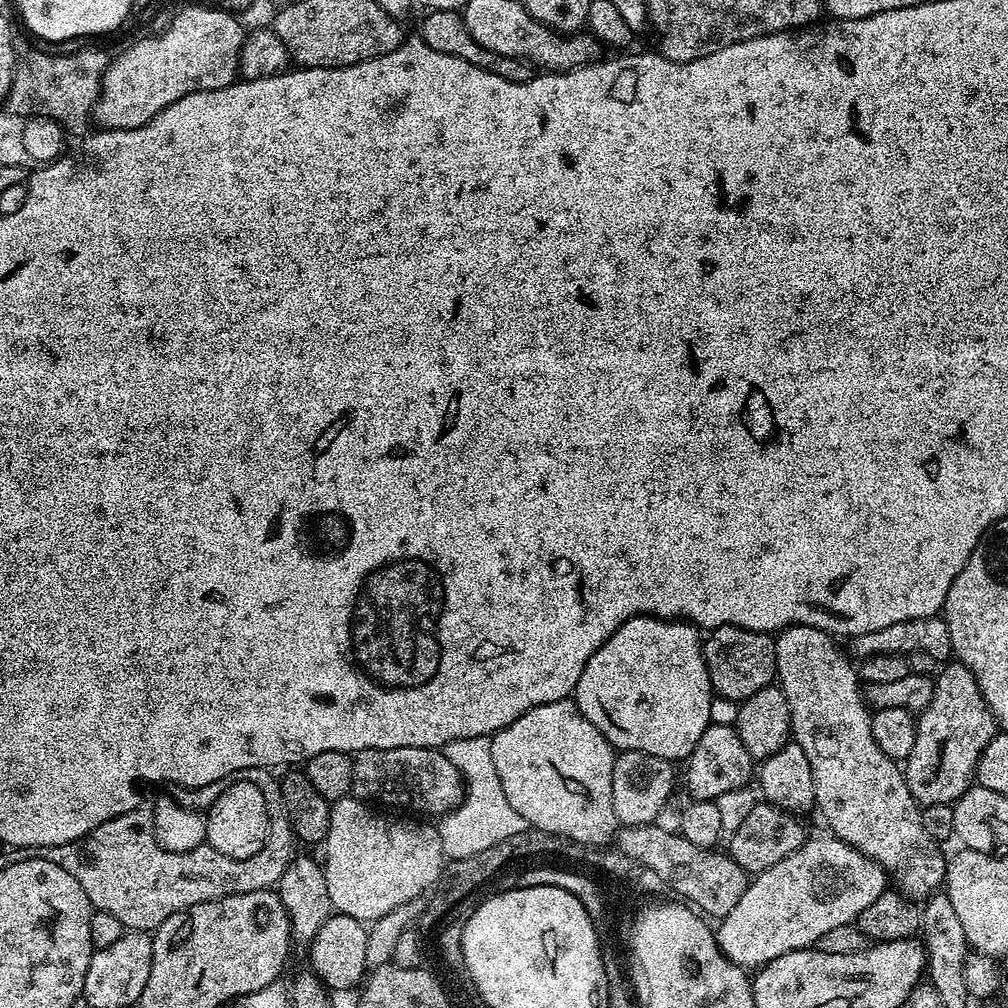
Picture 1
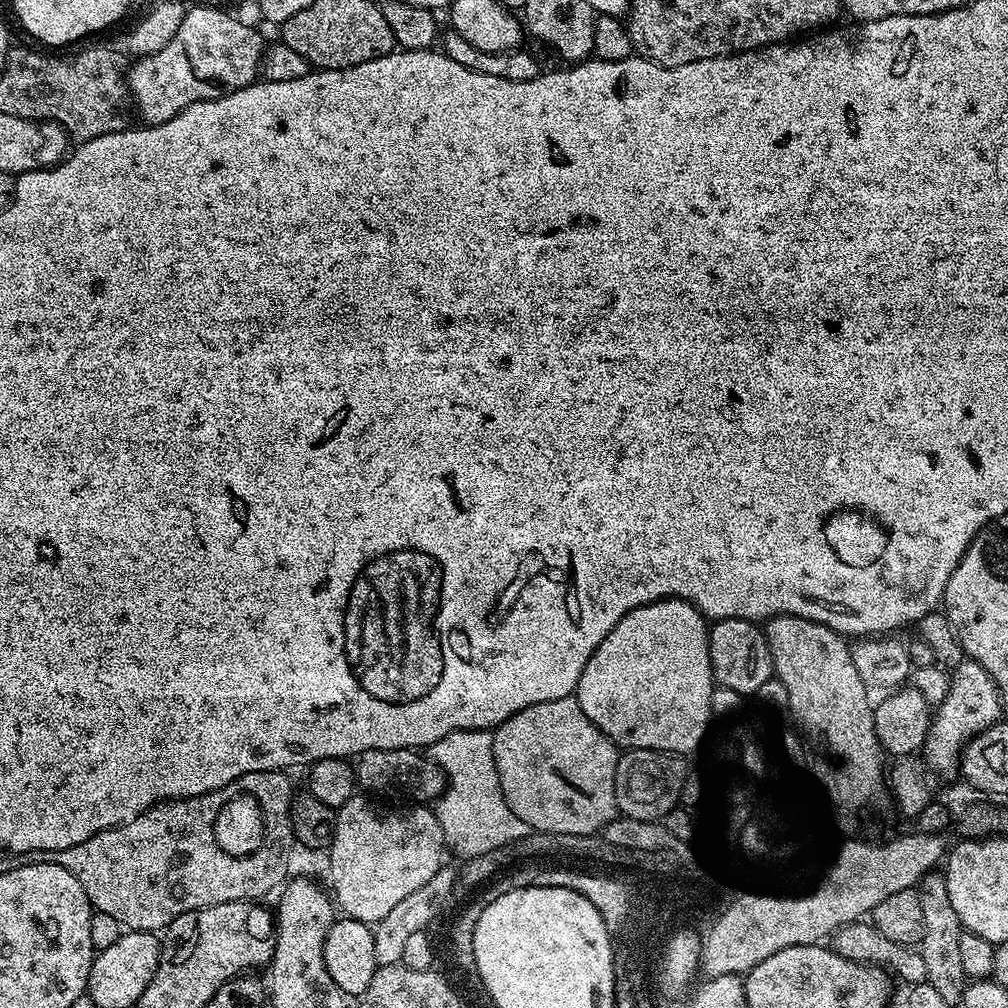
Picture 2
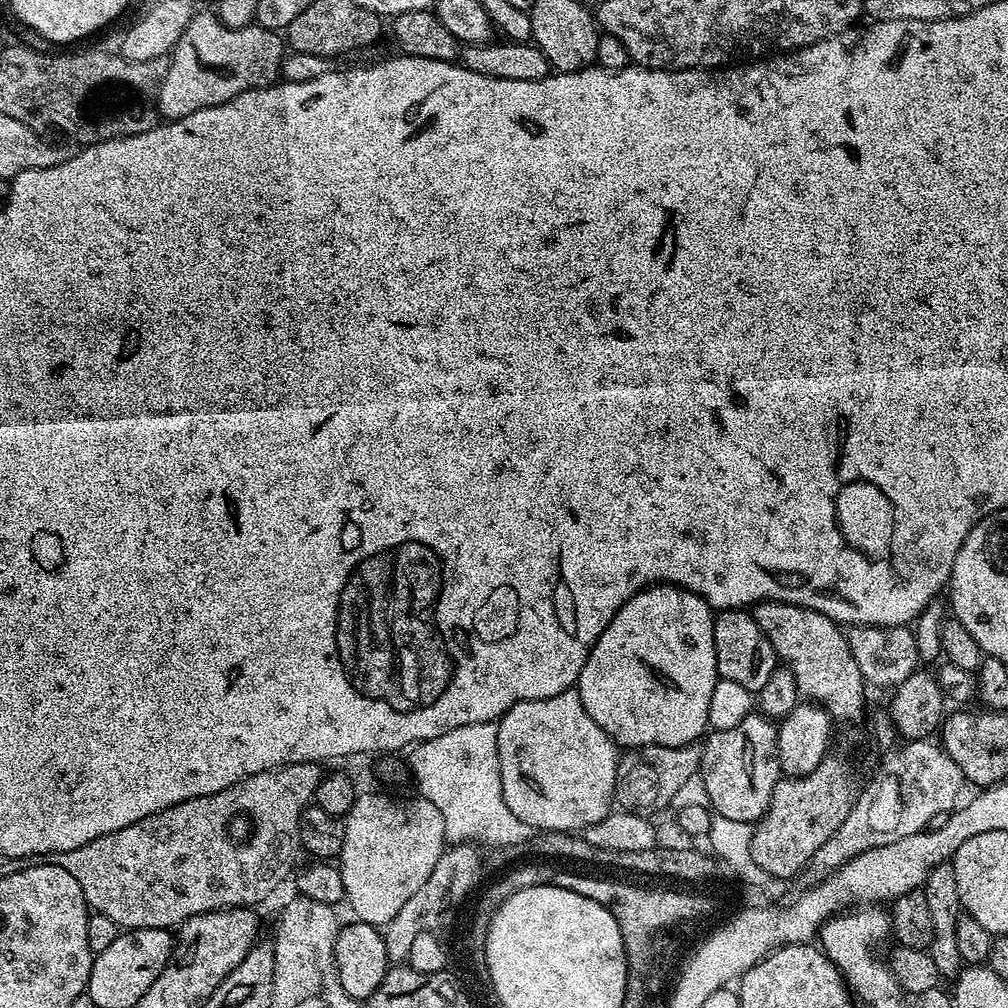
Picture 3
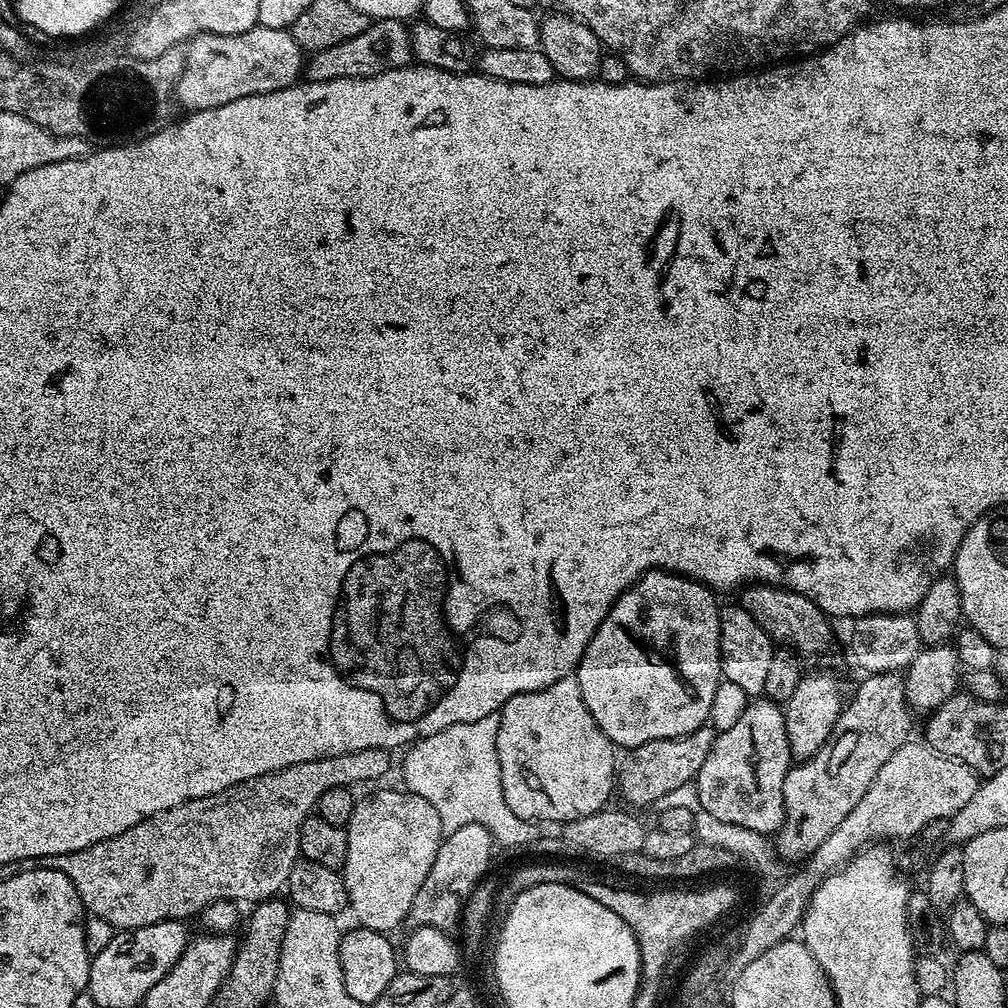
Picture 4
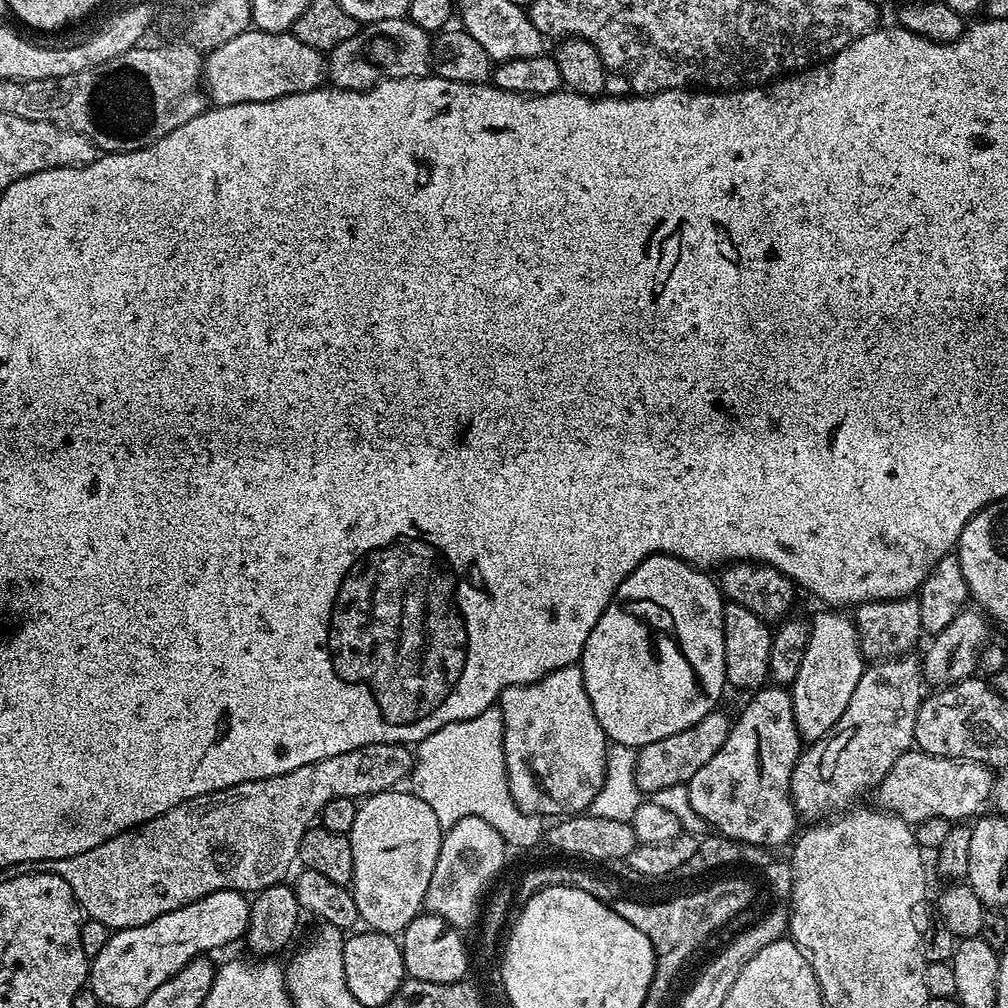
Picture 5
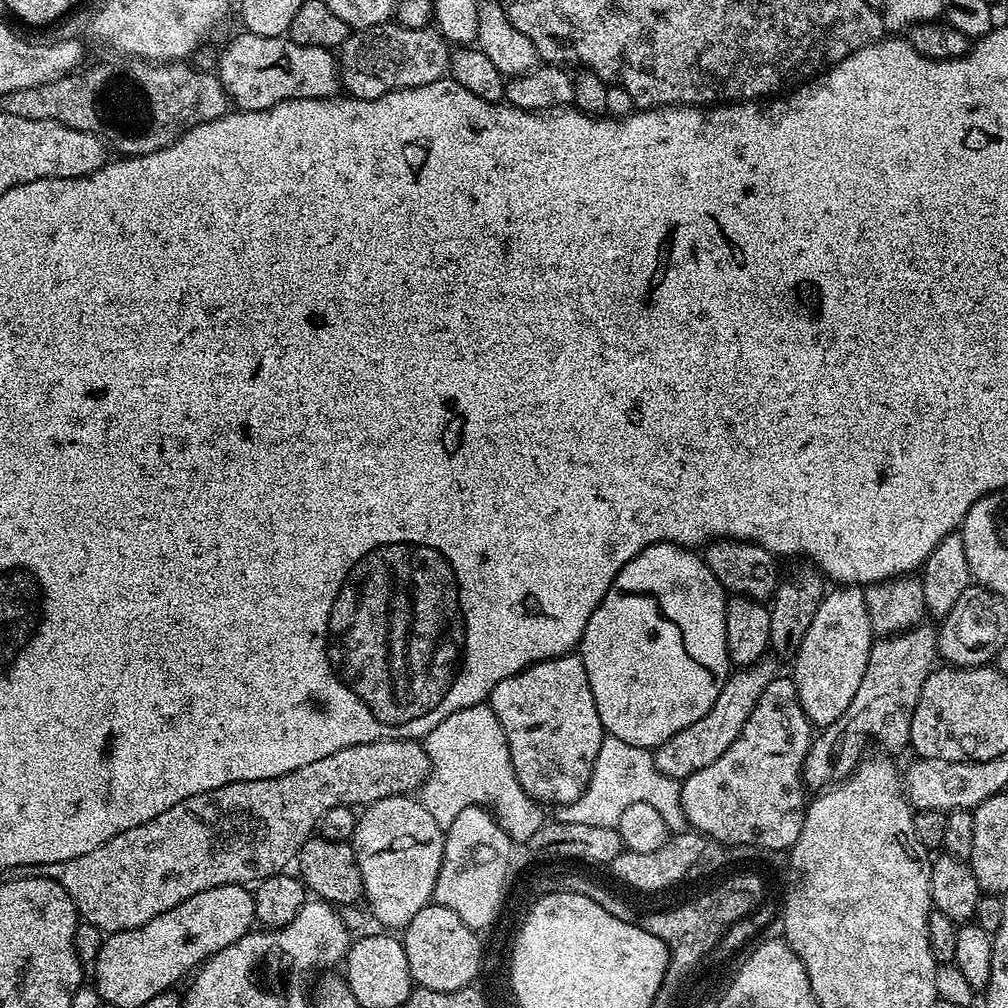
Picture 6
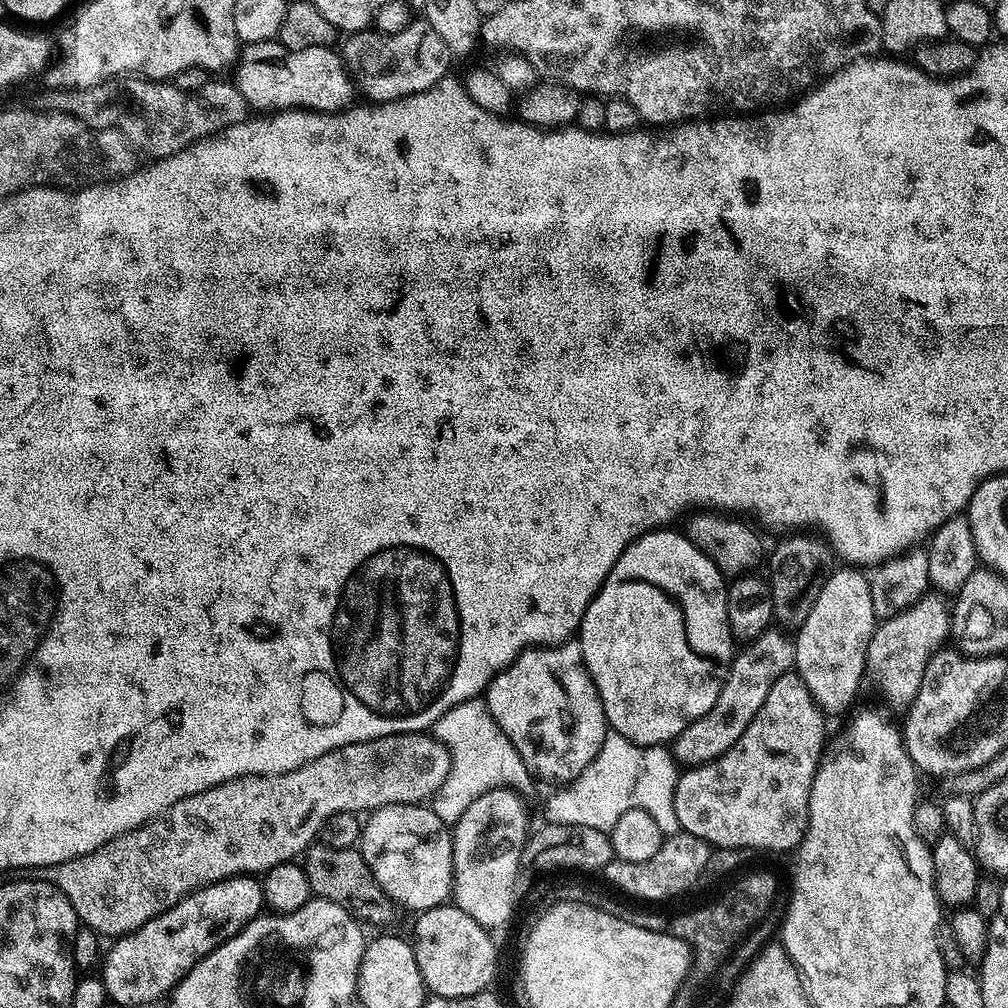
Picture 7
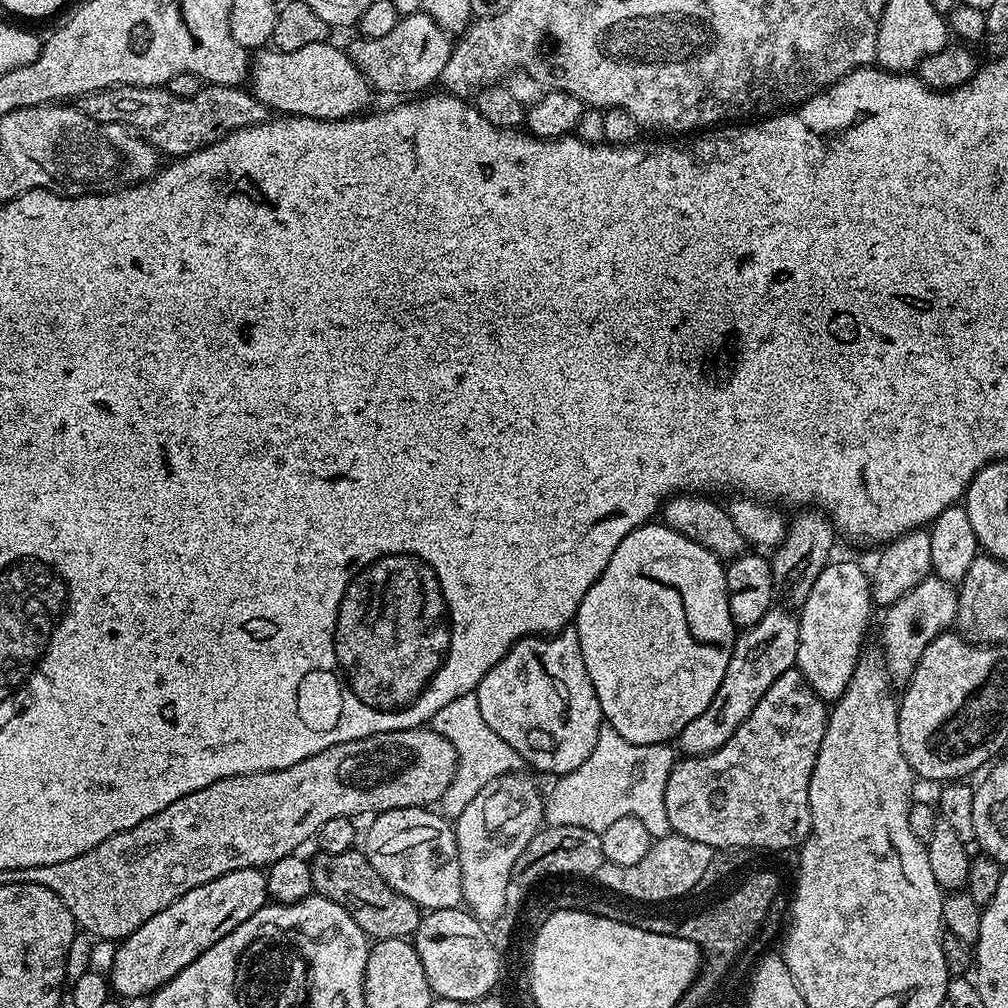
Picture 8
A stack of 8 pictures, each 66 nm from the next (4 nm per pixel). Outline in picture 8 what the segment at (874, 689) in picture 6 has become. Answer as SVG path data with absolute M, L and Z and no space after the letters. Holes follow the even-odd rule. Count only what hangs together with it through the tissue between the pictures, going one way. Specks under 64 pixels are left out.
M929 574L902 599L886 608L883 613L884 626L880 630L880 644L884 647L882 655L888 675L897 685L907 685L926 646L930 646L930 642L934 642L940 633L953 627L957 595L957 589L953 585L938 579L935 574Z

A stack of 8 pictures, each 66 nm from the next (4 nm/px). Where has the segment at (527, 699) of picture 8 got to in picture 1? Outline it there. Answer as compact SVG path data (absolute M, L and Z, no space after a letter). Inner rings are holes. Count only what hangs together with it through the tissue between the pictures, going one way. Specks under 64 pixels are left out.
M575 699L536 704L508 728L493 732L490 739L502 794L531 827L587 846L613 843L618 832L612 797L617 753L581 714Z

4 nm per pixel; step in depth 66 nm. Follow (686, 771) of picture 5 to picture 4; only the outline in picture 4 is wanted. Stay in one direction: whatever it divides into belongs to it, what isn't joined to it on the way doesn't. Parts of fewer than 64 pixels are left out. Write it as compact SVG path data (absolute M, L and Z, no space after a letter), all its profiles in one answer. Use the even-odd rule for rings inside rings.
M705 726L685 736L662 738L646 742L637 748L627 749L619 761L616 774L619 795L621 792L625 800L633 804L630 805L633 809L656 804L659 800L667 801L674 794L674 790L687 788L695 781L698 770L702 770L702 762L706 762L706 754L710 754L710 746L714 746L717 735L717 729Z

